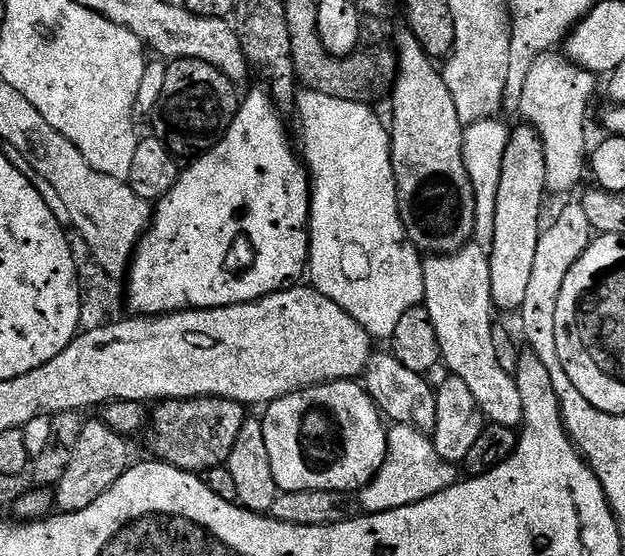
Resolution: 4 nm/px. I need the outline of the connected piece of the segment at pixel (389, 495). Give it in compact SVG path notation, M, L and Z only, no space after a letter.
M393 424L386 431L385 437L387 454L383 458L383 466L377 471L373 481L359 493L359 508L362 513L399 510L403 506L423 502L423 498L431 498L458 483L458 465L448 464L446 460L439 458L432 439L426 433L411 426Z

